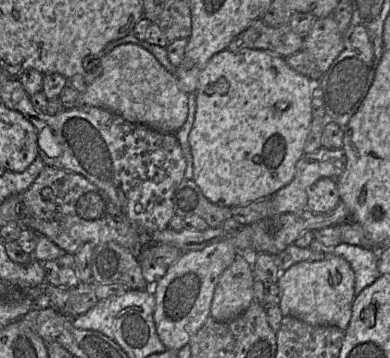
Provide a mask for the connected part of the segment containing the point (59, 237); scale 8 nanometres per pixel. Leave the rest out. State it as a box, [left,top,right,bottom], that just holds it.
[20,165,229,254]

